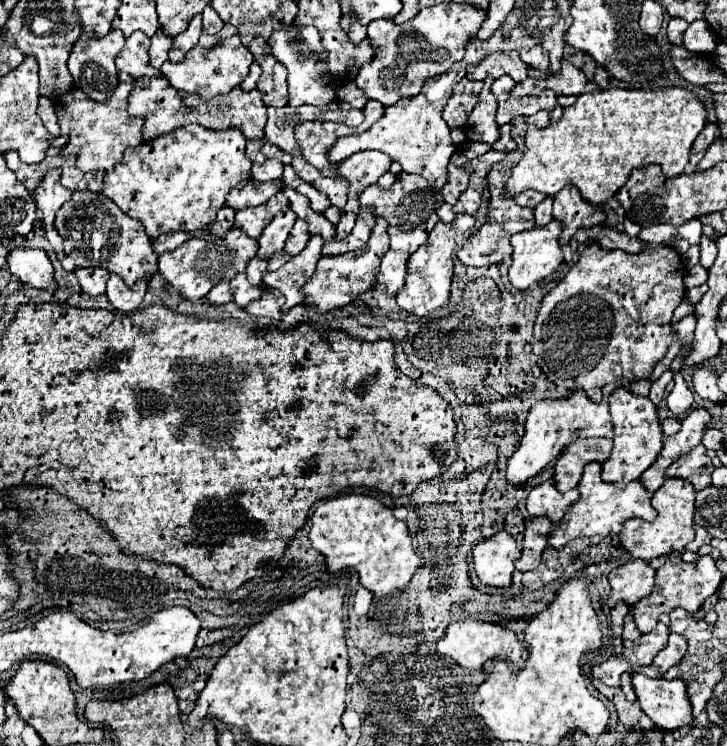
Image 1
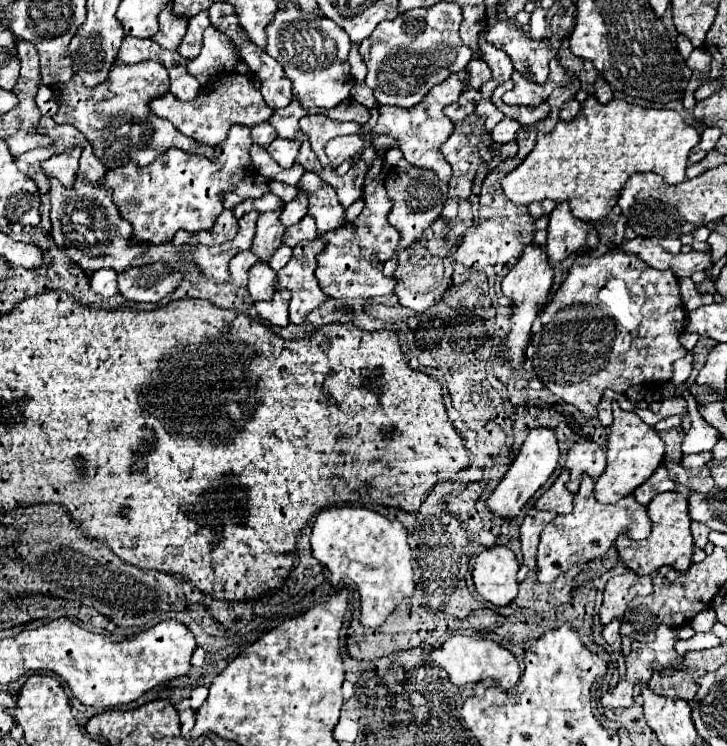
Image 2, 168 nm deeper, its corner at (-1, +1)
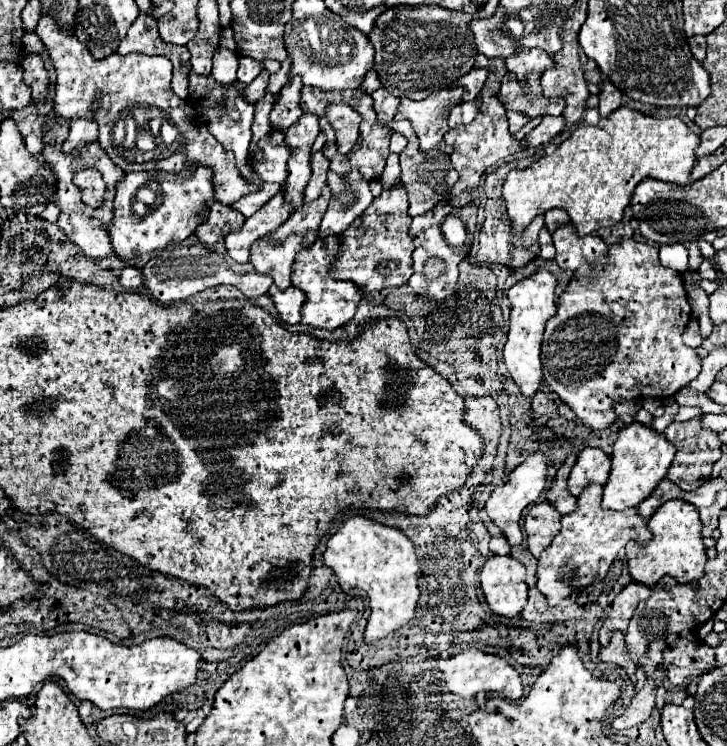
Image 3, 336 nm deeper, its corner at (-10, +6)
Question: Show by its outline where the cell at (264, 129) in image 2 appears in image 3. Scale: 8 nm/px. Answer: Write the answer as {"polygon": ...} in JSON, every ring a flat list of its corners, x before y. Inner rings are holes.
{"polygon":[[292,78,292,82,288,82,282,88,280,98,270,112,270,124,274,128,286,130,286,128,290,128,292,124,298,122,298,118,302,116,300,90,302,90,302,80,300,78]]}

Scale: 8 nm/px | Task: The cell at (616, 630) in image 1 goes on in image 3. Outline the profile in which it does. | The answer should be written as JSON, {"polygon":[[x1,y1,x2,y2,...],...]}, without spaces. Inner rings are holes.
{"polygon":[[614,632,608,646,600,648,600,660,606,664,612,664,612,666,622,666,622,668,628,668,632,664,632,658,624,644,622,632]]}

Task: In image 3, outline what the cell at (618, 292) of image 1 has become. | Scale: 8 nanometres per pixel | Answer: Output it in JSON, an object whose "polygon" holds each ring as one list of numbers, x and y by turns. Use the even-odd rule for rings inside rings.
{"polygon":[[636,240,616,242,608,250,608,264,598,266,598,268,594,268,592,264,582,264,582,268,576,272,576,276,566,286,564,294,558,298,558,312,556,312,554,318,548,320,546,332,544,332,544,340,542,340,544,380,548,382,550,390,556,392,586,426,590,426,594,430,608,428,616,420,616,414,612,412,612,400,614,398,628,398,628,400,644,400,644,398,658,398,658,400,662,400,662,398,670,398,680,388,688,386,688,382,694,380,700,374,700,368,702,368,700,356,696,354,694,348,690,348,690,346,686,346,682,342,682,332,684,332,690,316,692,316,692,310,690,310,690,304,686,300,684,280,682,280,680,272,660,264,660,260,658,260,658,244,656,242,636,242]]}

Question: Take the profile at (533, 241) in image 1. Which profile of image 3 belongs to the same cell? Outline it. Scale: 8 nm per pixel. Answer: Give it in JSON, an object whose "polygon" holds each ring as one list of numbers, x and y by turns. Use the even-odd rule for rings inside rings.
{"polygon":[[538,268,534,274,522,278,508,290,512,302,508,340,504,344,504,362,514,382,520,386,524,396,532,396,542,382,542,364,540,364,540,344,544,334,544,324,556,314,556,278,546,268]]}

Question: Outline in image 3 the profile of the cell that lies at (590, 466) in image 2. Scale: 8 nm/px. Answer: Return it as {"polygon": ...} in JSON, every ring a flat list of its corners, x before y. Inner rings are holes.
{"polygon":[[584,448,578,454,578,460,568,478,570,494,578,496,586,484,606,484,610,474,610,456,604,454,600,448]]}

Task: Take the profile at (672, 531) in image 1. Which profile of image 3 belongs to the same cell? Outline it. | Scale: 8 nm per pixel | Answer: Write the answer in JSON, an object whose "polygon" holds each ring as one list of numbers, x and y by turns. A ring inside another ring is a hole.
{"polygon":[[668,500,664,502,648,520,648,528,652,530,652,540,640,544,638,540,630,540,626,544,626,558,630,574,636,582,652,586,664,574,670,574,678,582,686,584,698,580,702,576,706,564,706,548,702,544,702,524,698,518,698,510,684,500]]}

